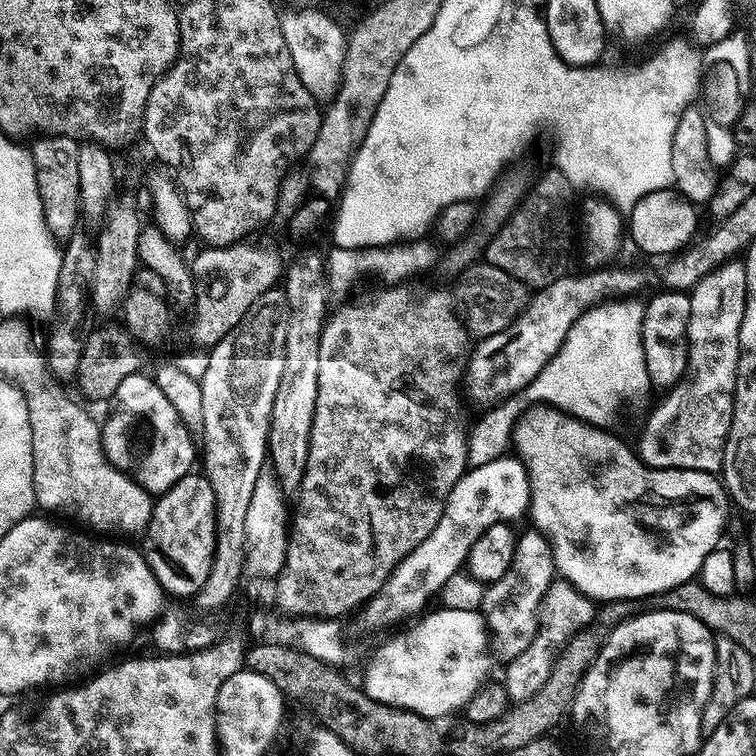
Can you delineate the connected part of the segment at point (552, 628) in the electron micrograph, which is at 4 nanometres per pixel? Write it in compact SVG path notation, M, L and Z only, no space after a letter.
M563 578L553 580L540 604L538 627L531 637L533 640L509 662L508 669L505 670L504 677L502 677L502 683L508 689L509 697L516 702L530 698L540 688L540 685L546 682L552 669L552 663L555 662L560 649L577 632L582 632L589 627L597 616L598 608L593 597L585 596Z

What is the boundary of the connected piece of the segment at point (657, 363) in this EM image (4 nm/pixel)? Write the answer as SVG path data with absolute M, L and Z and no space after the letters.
M660 290L644 304L642 354L646 358L648 383L653 389L673 388L688 368L688 323L690 295L684 290Z

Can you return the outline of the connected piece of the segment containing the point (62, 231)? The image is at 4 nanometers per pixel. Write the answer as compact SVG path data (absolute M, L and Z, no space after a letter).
M44 134L36 145L31 145L30 155L36 171L38 194L44 207L44 221L57 241L66 242L81 227L80 175L78 174L78 150L80 144L71 136Z

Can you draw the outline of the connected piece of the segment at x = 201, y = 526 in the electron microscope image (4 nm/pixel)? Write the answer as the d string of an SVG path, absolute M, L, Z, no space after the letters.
M191 472L161 493L153 503L151 520L146 529L150 548L146 550L152 572L158 578L167 595L193 596L204 587L209 577L216 553L216 499L213 487L203 473Z

